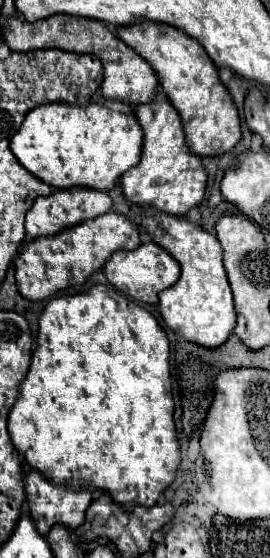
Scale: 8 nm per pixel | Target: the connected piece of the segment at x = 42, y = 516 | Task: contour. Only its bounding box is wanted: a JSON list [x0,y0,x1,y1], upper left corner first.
[25,471,95,535]

